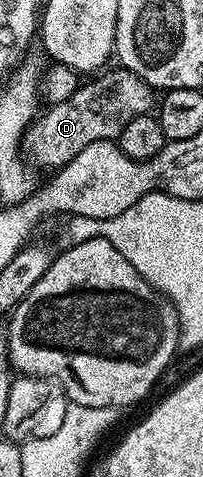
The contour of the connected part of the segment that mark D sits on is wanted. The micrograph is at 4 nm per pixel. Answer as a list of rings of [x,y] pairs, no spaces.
[[[125,69],[110,70],[95,74],[91,78],[94,80],[91,83],[83,82],[78,91],[72,93],[72,97],[68,97],[68,101],[49,104],[45,108],[47,111],[43,110],[35,118],[33,124],[26,128],[20,144],[27,160],[35,159],[40,166],[51,167],[50,169],[62,167],[68,161],[72,161],[72,157],[84,145],[107,138],[106,123],[127,123],[132,117],[147,114],[155,106],[155,88],[136,77],[136,73]]]

